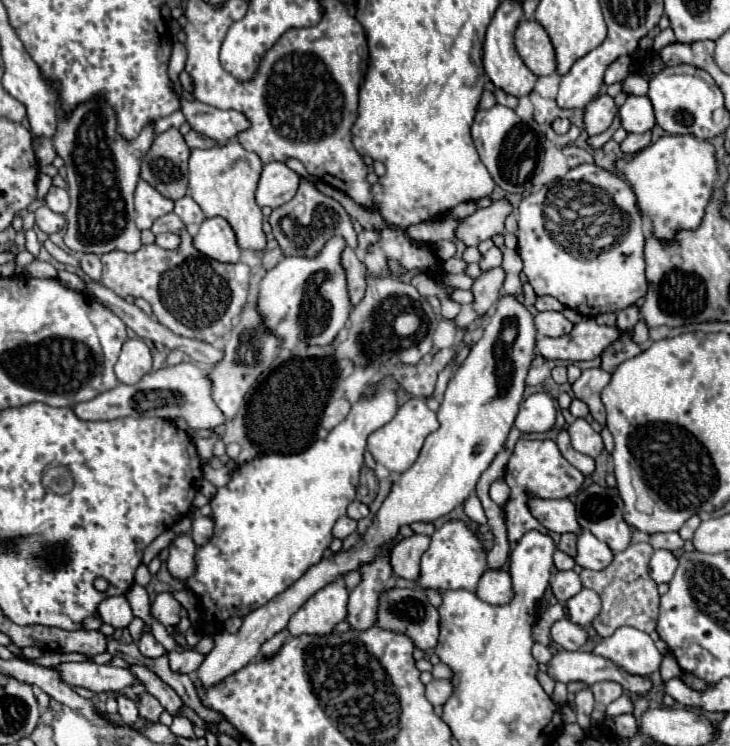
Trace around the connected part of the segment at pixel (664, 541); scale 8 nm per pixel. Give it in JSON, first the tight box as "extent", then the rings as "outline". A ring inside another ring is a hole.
{"extent":[648,533,684,551],"outline":[[[652,533],[648,543],[654,549],[668,549],[668,551],[678,551],[684,545],[684,541],[678,533]]]}

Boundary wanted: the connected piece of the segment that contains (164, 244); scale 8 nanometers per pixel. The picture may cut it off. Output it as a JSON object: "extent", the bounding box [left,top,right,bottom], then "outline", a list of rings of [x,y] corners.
{"extent":[156,233,180,249],"outline":[[[160,233],[156,235],[156,245],[162,249],[176,249],[180,245],[180,237],[174,233]]]}

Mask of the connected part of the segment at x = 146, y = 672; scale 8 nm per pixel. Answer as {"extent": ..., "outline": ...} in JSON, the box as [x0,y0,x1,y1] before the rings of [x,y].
{"extent":[130,665,182,715],"outline":[[[130,665],[130,671],[142,681],[142,685],[148,689],[148,693],[154,695],[160,701],[160,705],[170,715],[174,715],[182,707],[182,699],[174,693],[174,689],[168,687],[164,681],[160,681],[156,677],[156,673],[152,673],[148,667],[144,667],[144,665]]]}

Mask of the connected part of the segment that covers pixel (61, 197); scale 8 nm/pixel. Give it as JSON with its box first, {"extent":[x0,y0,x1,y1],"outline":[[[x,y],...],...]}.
{"extent":[46,185,70,213],"outline":[[[52,185],[50,191],[48,191],[48,195],[46,195],[46,205],[48,205],[52,211],[56,211],[56,213],[66,213],[68,207],[70,207],[68,191]]]}

